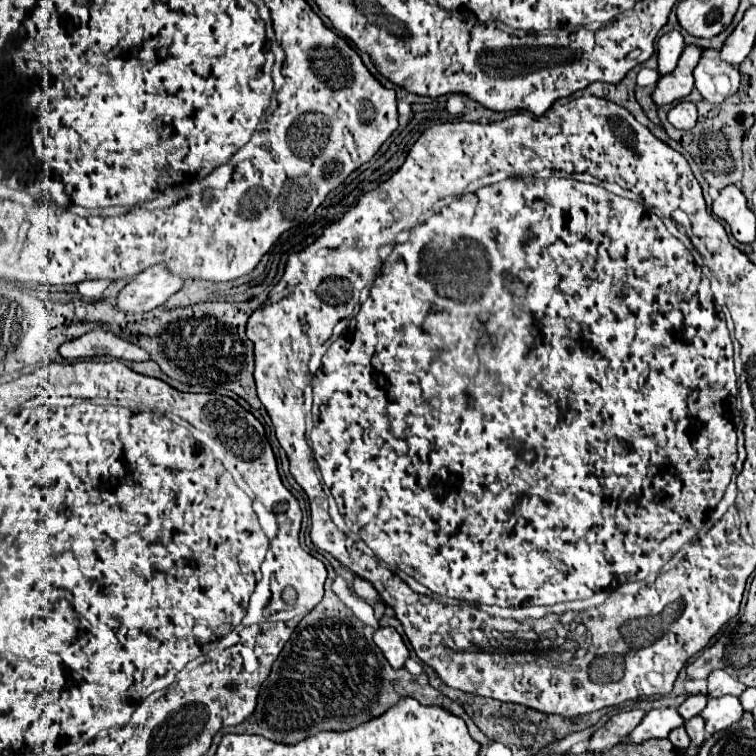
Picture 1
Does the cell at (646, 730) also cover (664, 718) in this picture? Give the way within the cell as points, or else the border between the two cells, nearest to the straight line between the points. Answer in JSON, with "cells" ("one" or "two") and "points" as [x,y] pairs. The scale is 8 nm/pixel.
{"cells":"one","points":[[654,722]]}

